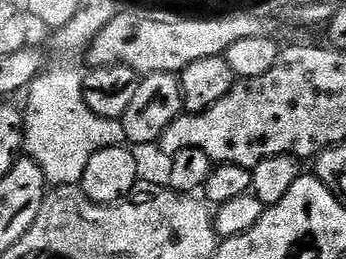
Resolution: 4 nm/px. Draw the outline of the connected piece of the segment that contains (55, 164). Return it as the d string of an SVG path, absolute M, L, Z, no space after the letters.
M73 66L46 68L29 85L25 115L24 153L35 160L53 188L73 188L87 172L91 156L103 148L125 142L125 129L116 118L104 118L91 110L85 99L85 74Z

